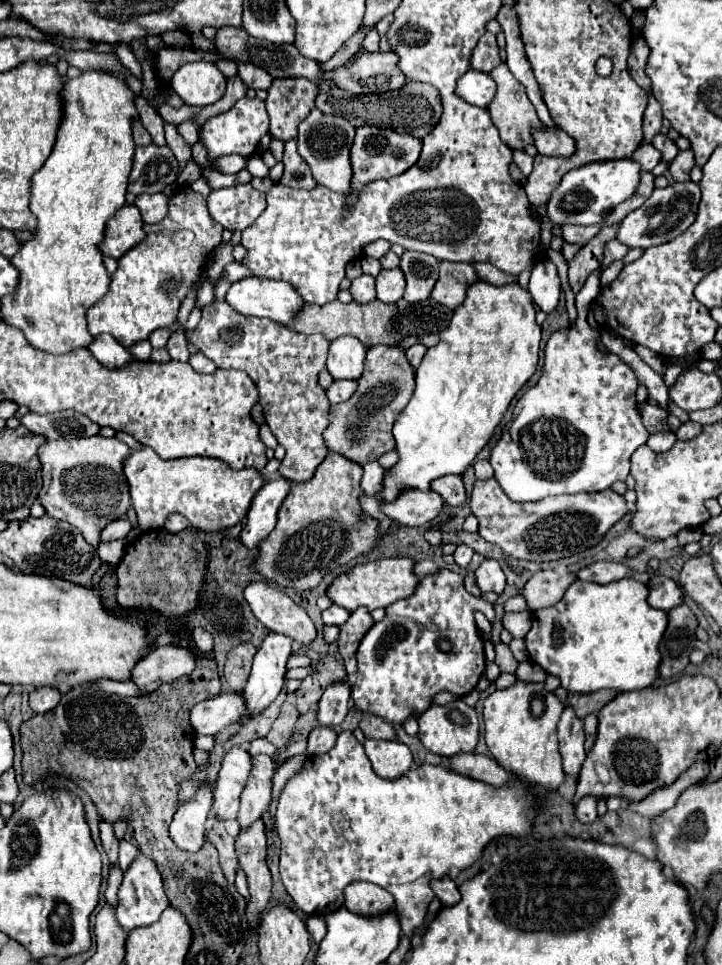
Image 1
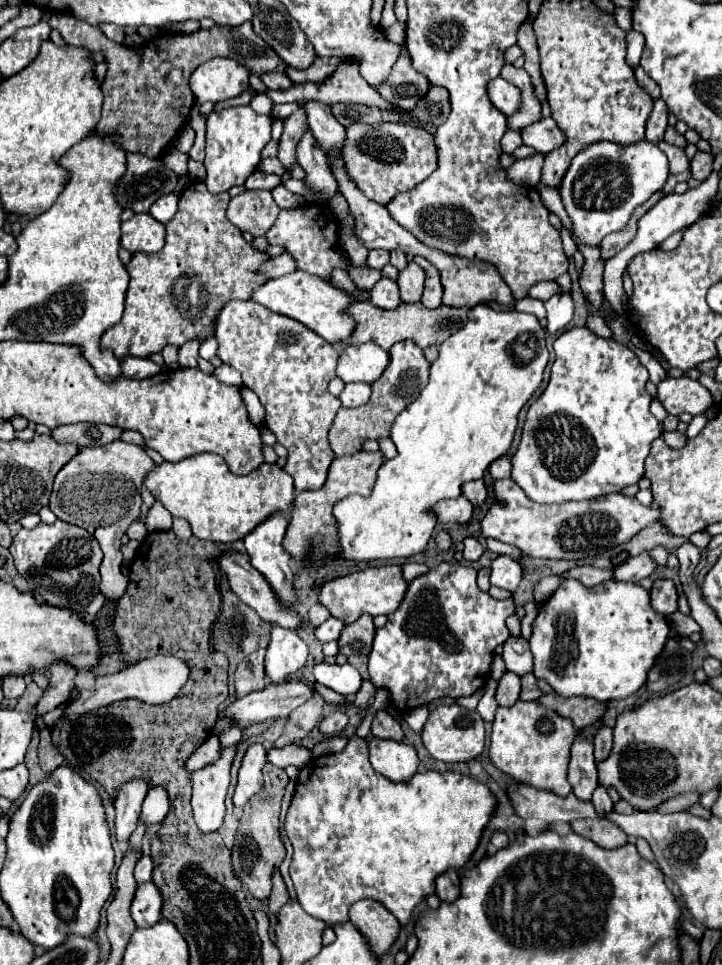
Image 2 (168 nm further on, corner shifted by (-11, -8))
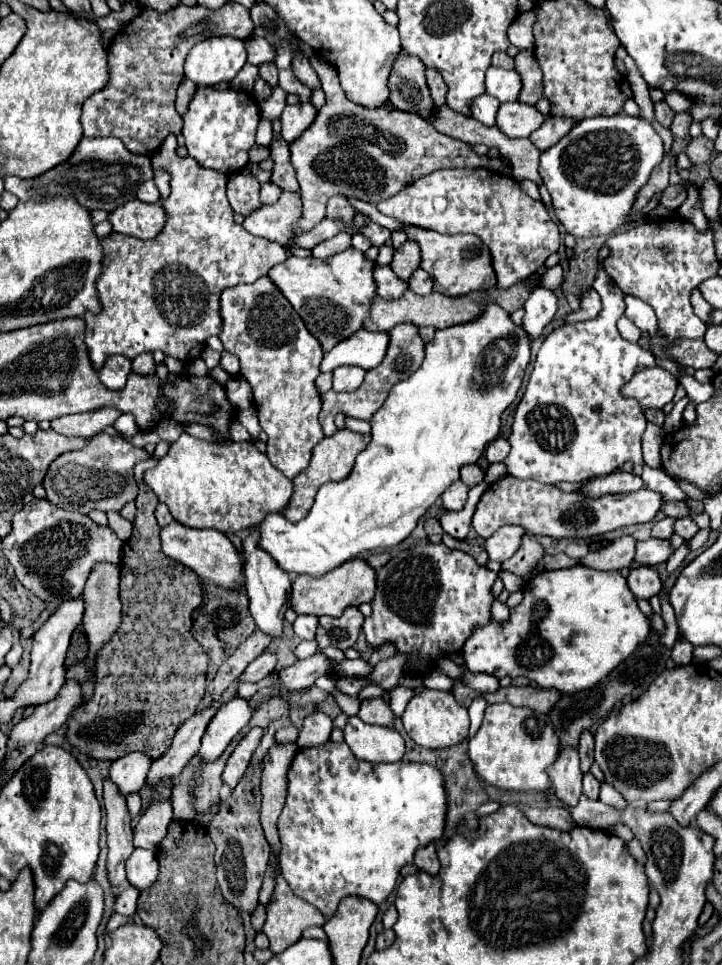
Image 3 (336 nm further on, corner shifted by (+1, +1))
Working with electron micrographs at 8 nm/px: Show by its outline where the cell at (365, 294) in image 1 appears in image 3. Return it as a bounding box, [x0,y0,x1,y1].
[375,266,409,300]

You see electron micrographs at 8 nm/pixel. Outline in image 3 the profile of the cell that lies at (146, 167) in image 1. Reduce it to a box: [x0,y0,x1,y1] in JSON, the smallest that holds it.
[3,138,153,212]

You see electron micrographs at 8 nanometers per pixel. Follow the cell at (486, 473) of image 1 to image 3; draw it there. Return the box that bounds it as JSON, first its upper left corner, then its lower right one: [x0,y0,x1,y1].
[485,438,509,462]

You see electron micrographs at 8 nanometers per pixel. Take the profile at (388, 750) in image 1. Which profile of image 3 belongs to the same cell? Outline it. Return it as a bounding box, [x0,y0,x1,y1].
[343,716,405,762]

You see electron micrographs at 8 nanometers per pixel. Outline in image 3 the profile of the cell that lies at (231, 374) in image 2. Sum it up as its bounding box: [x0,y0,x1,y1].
[221,352,241,376]

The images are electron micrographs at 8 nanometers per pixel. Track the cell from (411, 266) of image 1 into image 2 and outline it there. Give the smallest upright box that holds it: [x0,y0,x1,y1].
[413,256,441,309]

